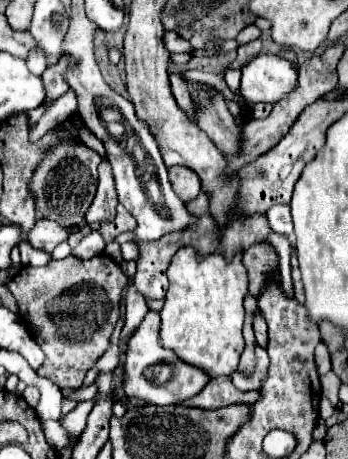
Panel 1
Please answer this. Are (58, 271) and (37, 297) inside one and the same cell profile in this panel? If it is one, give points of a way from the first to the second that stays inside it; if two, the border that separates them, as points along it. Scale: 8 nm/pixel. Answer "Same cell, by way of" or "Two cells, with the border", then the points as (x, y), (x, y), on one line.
Same cell, by way of (49, 287)

